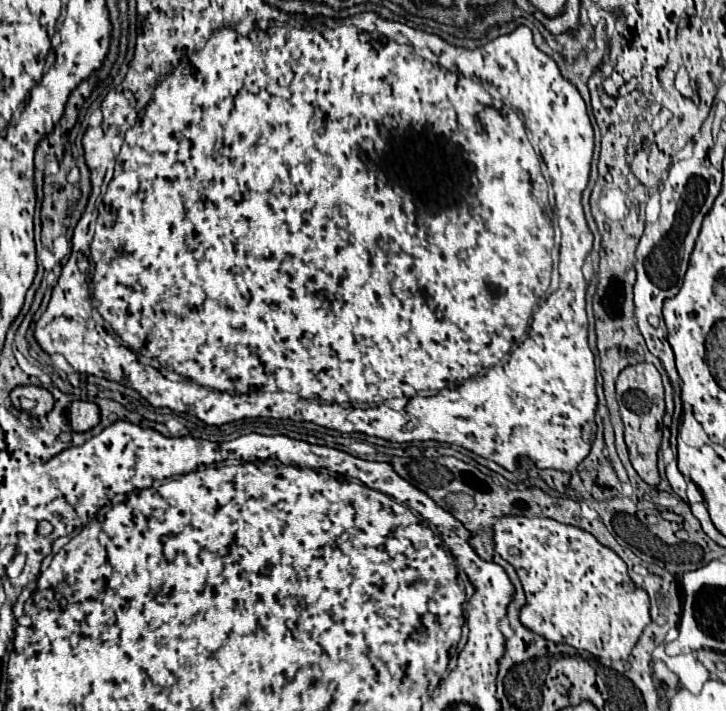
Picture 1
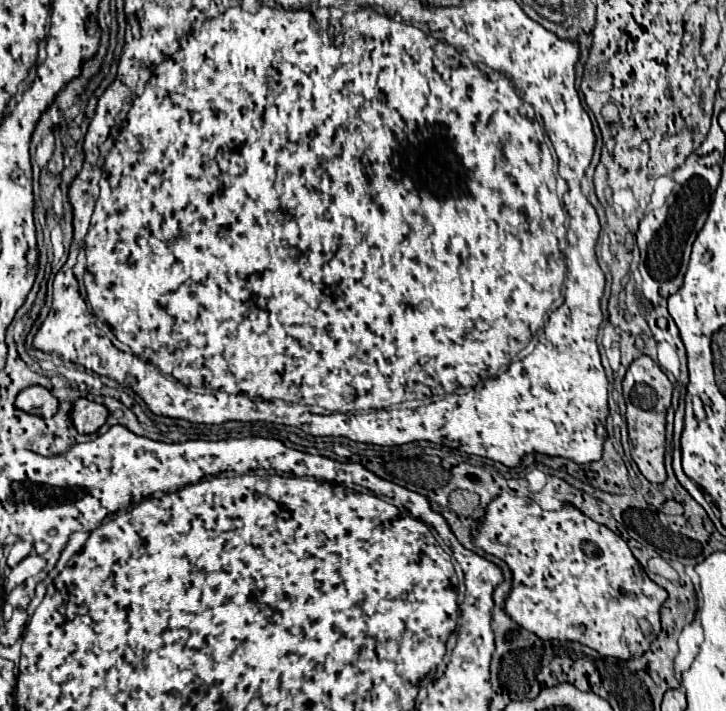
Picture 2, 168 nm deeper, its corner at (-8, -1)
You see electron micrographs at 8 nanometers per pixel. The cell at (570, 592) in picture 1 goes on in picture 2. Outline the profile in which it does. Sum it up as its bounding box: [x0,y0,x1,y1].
[474,494,668,660]

